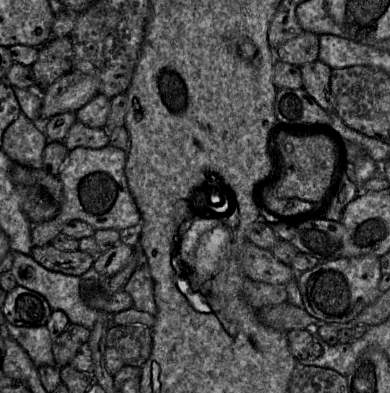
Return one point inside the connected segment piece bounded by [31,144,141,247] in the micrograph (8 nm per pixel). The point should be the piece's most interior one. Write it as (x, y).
(95, 190)

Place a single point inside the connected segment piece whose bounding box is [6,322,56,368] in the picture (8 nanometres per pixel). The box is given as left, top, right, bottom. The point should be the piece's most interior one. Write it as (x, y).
(36, 341)

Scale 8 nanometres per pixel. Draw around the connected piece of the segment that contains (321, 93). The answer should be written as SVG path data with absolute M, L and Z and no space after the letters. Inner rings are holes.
M317 60L301 68L303 89L328 113L335 112L335 99L330 89L332 69Z

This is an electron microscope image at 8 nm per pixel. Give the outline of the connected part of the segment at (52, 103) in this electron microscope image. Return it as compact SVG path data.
M71 70L42 92L40 118L46 121L54 115L76 113L98 93L95 77Z

